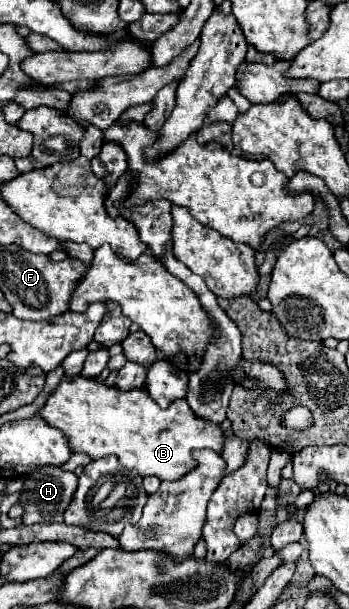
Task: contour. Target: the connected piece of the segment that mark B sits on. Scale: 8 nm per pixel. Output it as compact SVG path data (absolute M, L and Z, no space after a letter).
M83 374L63 376L37 414L65 432L73 452L85 452L91 460L113 454L127 470L161 480L177 480L189 472L195 466L191 458L193 450L213 448L221 452L223 446L219 424L197 418L185 400L175 400L167 408L159 408L143 388L123 392L121 388L107 386L105 380L99 382Z

